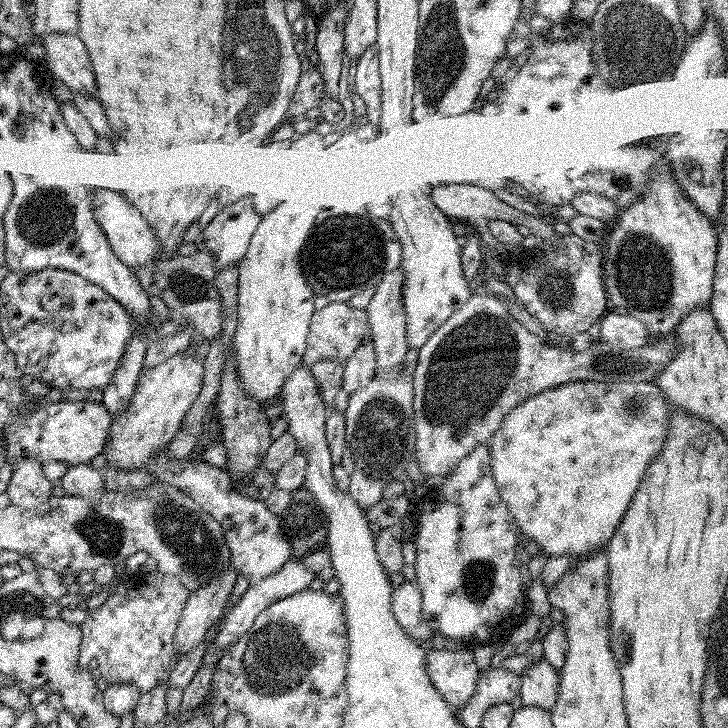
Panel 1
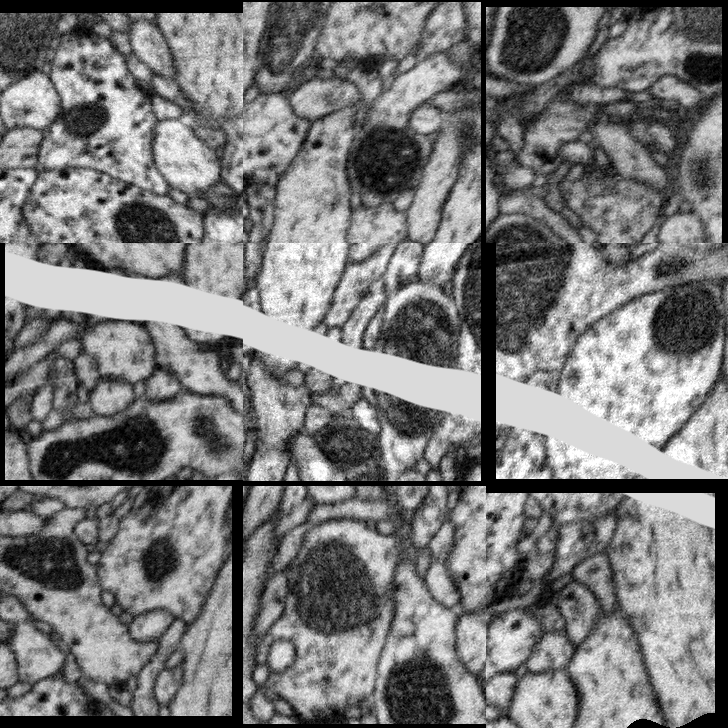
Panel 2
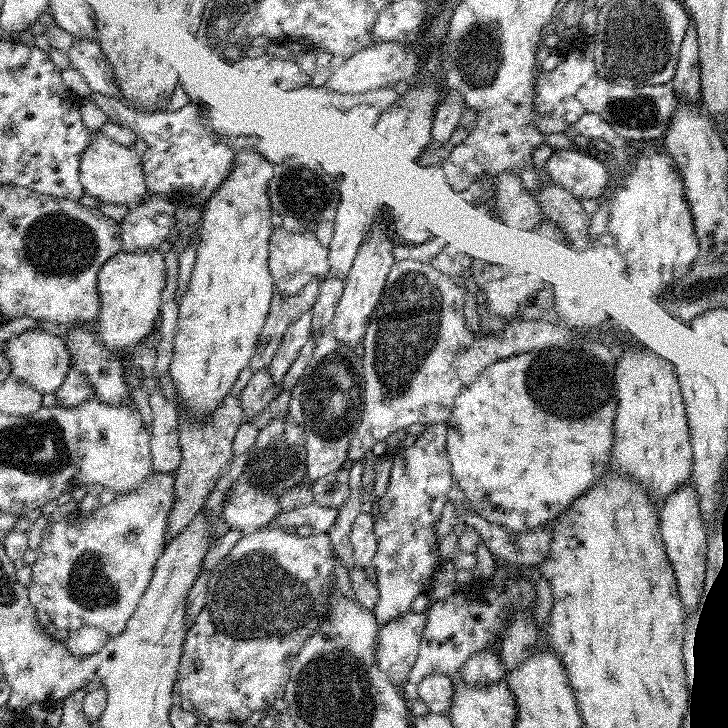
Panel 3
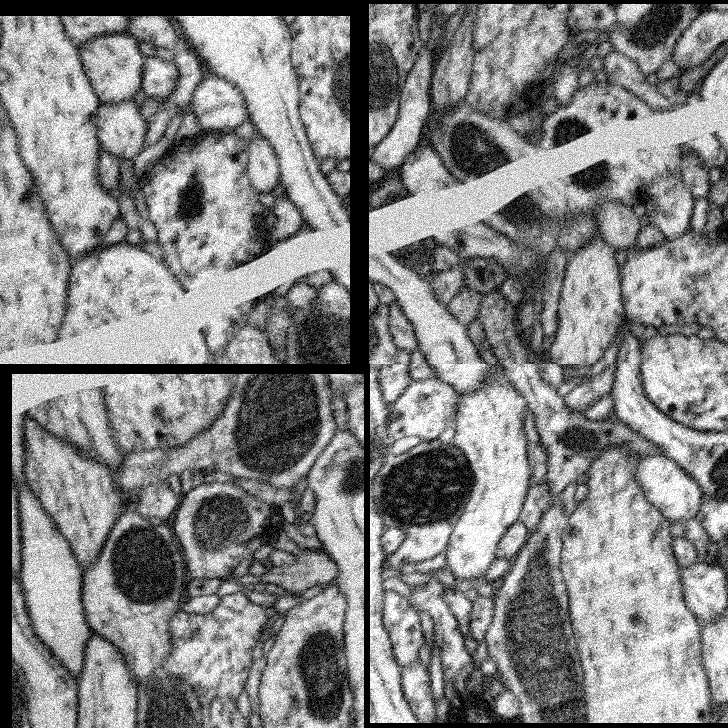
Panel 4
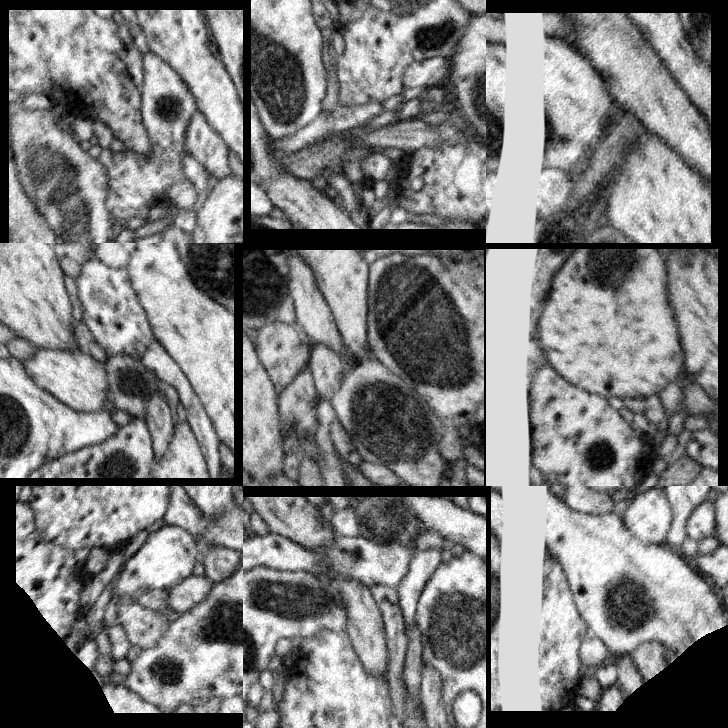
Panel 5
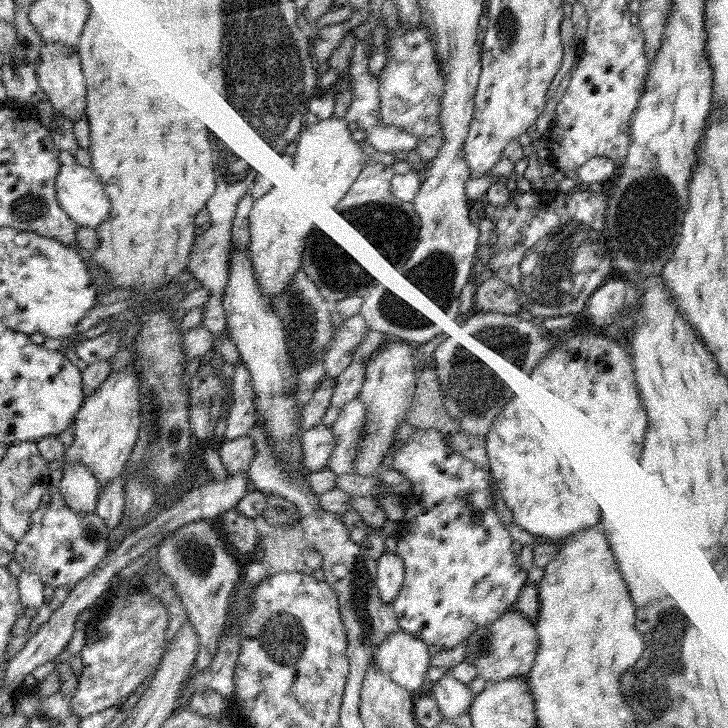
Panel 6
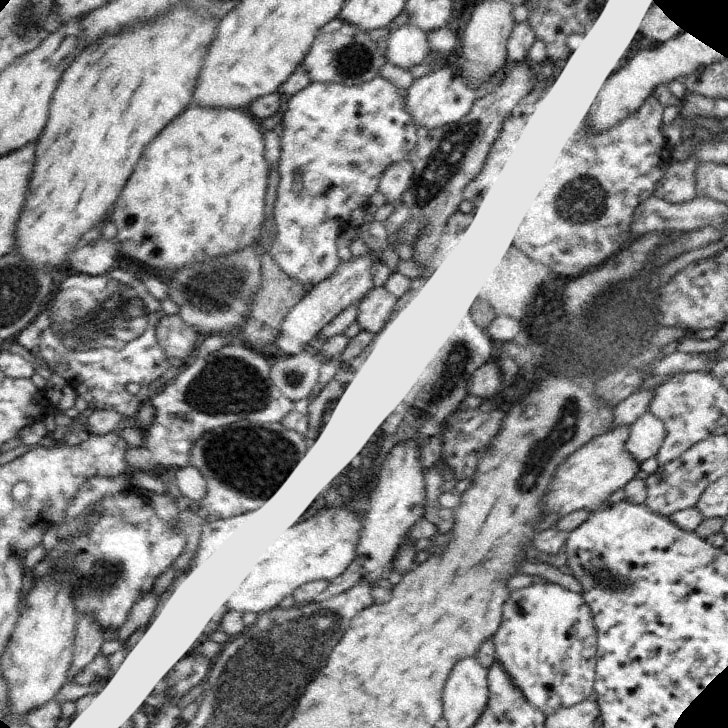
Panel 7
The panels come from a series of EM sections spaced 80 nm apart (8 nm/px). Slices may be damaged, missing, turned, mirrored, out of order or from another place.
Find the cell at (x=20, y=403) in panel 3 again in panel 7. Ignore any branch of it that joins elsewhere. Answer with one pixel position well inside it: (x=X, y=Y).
(x=647, y=433)

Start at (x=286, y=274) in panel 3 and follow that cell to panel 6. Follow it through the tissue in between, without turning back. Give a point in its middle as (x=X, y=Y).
(x=347, y=338)

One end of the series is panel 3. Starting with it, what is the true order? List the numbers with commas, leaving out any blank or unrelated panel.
3, 2, 5, 1, 4, 6, 7

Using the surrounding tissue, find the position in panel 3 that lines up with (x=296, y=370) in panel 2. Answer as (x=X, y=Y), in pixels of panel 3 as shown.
(x=224, y=388)

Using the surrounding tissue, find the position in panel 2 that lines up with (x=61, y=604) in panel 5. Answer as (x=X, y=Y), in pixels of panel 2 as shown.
(x=18, y=319)

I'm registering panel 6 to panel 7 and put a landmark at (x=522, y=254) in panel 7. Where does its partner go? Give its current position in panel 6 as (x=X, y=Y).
(x=288, y=571)

